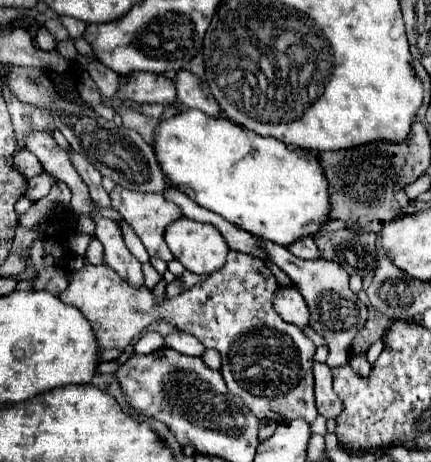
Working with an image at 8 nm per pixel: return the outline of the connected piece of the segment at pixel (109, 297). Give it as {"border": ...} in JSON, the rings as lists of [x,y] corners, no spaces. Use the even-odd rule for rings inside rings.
{"border":[[[234,250],[228,252],[226,264],[212,272],[206,280],[194,284],[190,290],[182,292],[176,298],[156,298],[150,288],[146,286],[132,286],[124,278],[120,278],[112,268],[104,264],[88,264],[84,262],[84,268],[72,270],[70,274],[70,286],[60,294],[60,300],[76,306],[86,320],[92,324],[98,336],[98,344],[102,348],[118,346],[128,348],[132,340],[152,322],[164,320],[172,324],[178,330],[194,334],[206,348],[216,348],[222,354],[222,378],[228,386],[228,390],[244,402],[248,402],[250,410],[260,420],[274,420],[274,422],[290,422],[296,418],[304,418],[308,424],[312,424],[318,416],[316,404],[314,404],[314,376],[312,376],[312,364],[314,364],[314,342],[296,326],[284,322],[276,310],[274,310],[274,296],[278,282],[270,268],[256,260],[248,258],[248,254],[236,254]]]}

